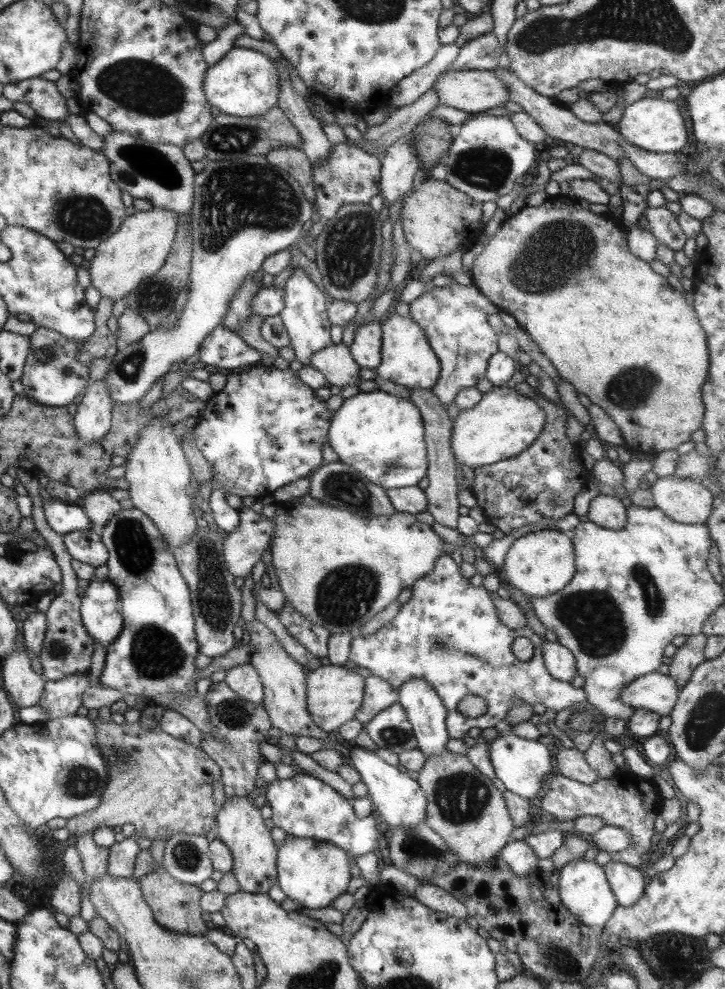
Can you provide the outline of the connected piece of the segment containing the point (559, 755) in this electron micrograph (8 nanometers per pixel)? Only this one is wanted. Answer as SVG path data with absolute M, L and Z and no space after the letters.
M564 741L558 743L555 764L557 764L555 768L557 774L581 784L589 785L598 778L585 762L584 752L579 752Z

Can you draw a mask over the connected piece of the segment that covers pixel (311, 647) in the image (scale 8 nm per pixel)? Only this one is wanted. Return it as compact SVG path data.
M284 601L283 608L275 615L289 636L295 638L311 655L314 655L318 660L326 656L330 633L325 631L325 628L310 624L286 601Z

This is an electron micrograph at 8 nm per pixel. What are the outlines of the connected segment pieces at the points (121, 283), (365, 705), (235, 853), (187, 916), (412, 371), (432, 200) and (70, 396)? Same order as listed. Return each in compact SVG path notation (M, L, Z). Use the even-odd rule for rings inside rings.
M153 206L147 211L125 216L119 228L94 249L95 255L87 269L89 286L95 287L101 297L115 302L124 299L142 280L153 276L167 260L173 245L177 216L173 211Z
M377 676L363 677L363 702L357 709L354 719L365 724L380 710L395 702L398 702L398 692L391 688L391 684Z
M246 796L224 798L221 808L215 812L214 820L217 831L216 838L231 852L233 863L230 872L238 882L239 891L265 895L273 884L277 884L278 846L274 844L269 830L263 825L259 809Z
M163 837L152 840L151 846L148 848L155 863L154 870L150 874L138 878L142 899L151 909L152 917L156 920L156 923L169 931L169 933L203 935L207 931L205 922L200 915L202 911L200 896L203 892L198 886L177 882L162 868L162 854L165 841L166 839Z
M388 315L381 321L381 360L375 372L383 380L399 384L407 390L433 389L437 374L439 374L439 359L429 347L425 333L421 327L413 323L413 319L397 315Z
M425 179L403 199L400 210L401 226L405 241L411 250L421 253L429 261L443 258L453 252L465 252L467 237L475 240L482 233L479 229L481 203L458 192L444 181Z
M36 327L29 337L29 354L22 368L19 382L23 395L33 399L37 404L49 407L66 407L76 402L86 388L89 375L88 367L81 366L75 360L75 353L81 347L83 340L69 340L58 332L48 328Z

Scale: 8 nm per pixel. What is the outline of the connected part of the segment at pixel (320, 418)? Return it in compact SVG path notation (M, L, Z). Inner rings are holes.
M256 364L230 372L226 382L221 391L203 401L205 406L195 416L197 424L189 439L212 470L208 507L213 522L229 533L239 521L237 510L227 505L224 493L249 502L313 474L321 466L321 446L327 442L333 411L289 367L280 370Z

